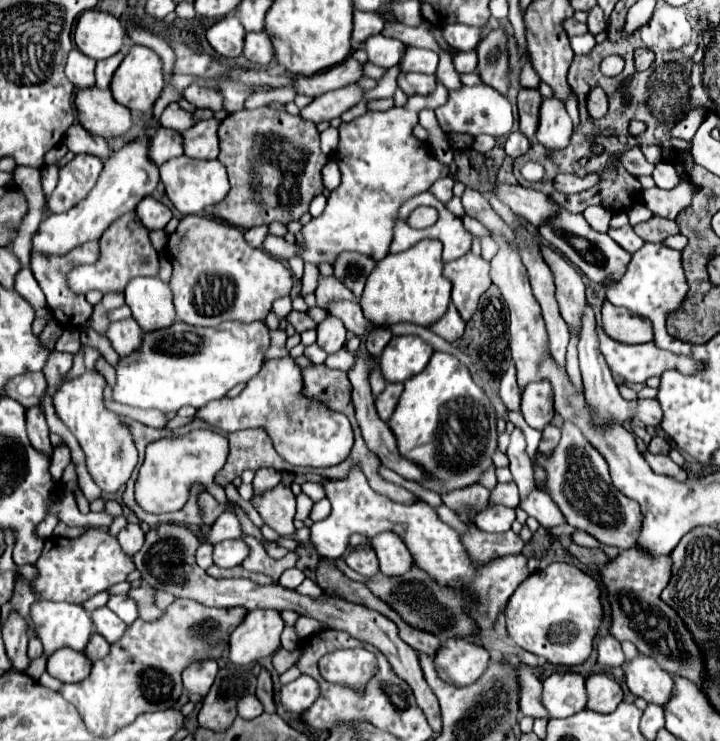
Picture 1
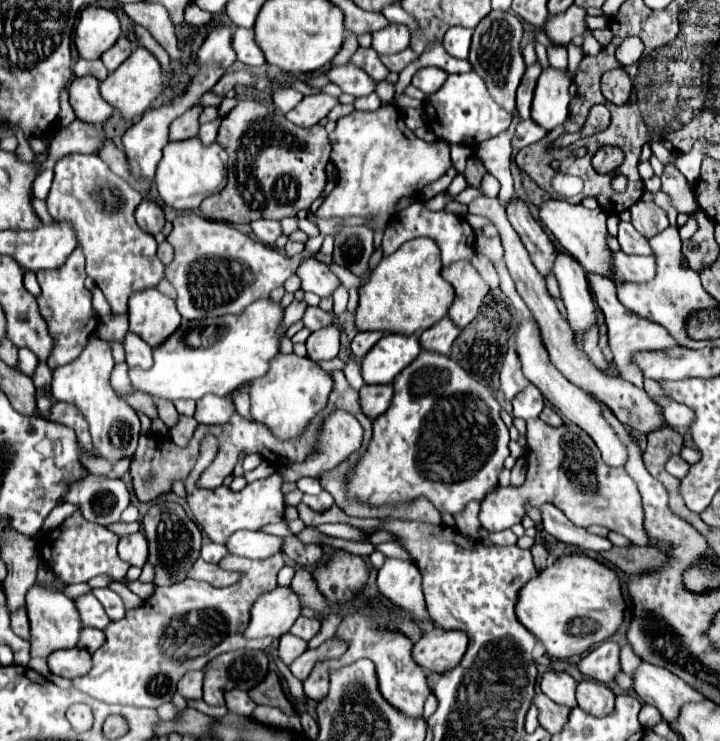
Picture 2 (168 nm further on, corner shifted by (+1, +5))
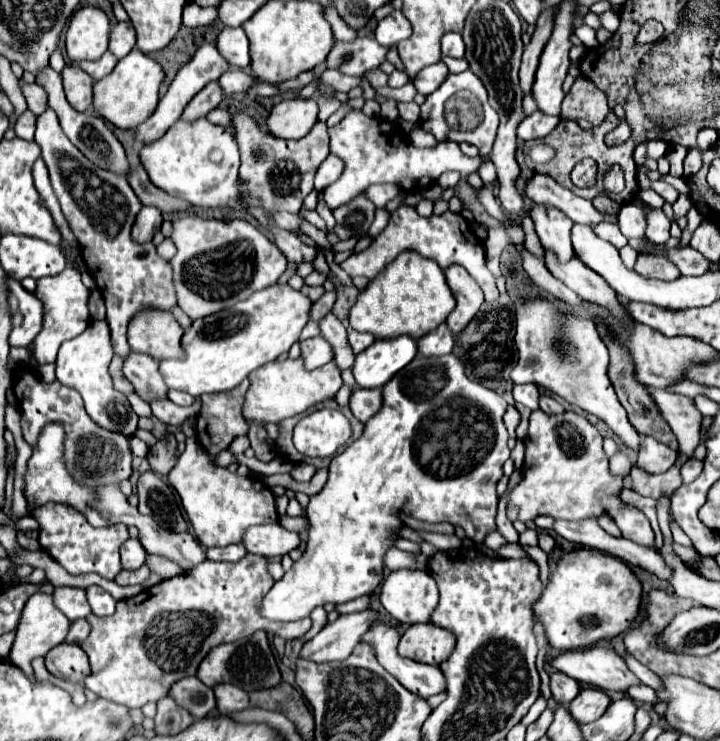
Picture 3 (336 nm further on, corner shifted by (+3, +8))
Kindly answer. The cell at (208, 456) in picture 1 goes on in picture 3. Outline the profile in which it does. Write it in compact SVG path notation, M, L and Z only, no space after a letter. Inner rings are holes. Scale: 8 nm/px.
M187 438L187 448L169 472L169 482L181 496L181 504L189 522L193 524L193 532L199 544L205 548L237 544L243 540L243 534L249 526L279 520L271 490L251 476L243 478L227 468L211 464L207 450L197 444L197 438Z

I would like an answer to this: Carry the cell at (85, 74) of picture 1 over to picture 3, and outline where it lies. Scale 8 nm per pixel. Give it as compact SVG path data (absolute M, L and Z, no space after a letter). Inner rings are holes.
M107 50L99 60L95 62L79 62L81 70L85 70L93 80L101 80L103 76L107 76L117 64L117 58Z

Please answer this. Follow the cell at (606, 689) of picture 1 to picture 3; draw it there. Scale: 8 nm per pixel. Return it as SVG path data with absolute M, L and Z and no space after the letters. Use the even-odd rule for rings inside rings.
M583 688L577 698L569 704L569 714L577 724L587 724L597 720L609 706L609 696L599 688Z

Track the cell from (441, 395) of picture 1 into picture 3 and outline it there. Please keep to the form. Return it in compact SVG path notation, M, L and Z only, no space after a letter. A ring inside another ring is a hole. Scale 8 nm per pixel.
M449 354L449 356L439 356L439 358L421 358L417 356L409 366L405 366L405 370L401 370L401 374L397 374L397 378L391 378L385 386L383 386L383 406L381 410L369 418L369 422L365 422L365 430L361 434L359 440L355 440L345 452L341 452L339 456L335 456L329 464L329 480L325 484L325 488L311 496L309 498L309 504L307 504L307 518L309 518L309 538L307 538L307 546L305 546L305 552L303 556L293 564L293 568L289 572L285 572L285 576L273 584L273 588L269 590L269 594L263 598L261 602L261 614L269 620L277 620L277 622L289 622L289 620L301 620L305 616L311 614L313 608L317 606L325 606L327 602L333 602L333 604L343 604L343 602L349 602L357 596L365 596L365 594L371 594L381 582L383 582L383 556L389 548L395 546L395 540L399 538L397 536L397 530L403 528L403 522L399 518L399 514L407 514L407 516L413 516L413 518L419 518L423 522L449 522L453 526L461 526L467 534L467 538L471 538L475 544L481 544L483 538L495 530L495 516L497 516L497 492L495 492L495 486L499 482L499 478L503 476L503 462L509 458L509 448L507 448L507 430L505 430L505 424L503 424L503 414L505 414L505 408L507 408L507 402L493 390L481 386L481 384L475 384L473 380L469 380L465 376L465 368L463 368L463 362ZM451 438L457 438L457 444L449 444Z

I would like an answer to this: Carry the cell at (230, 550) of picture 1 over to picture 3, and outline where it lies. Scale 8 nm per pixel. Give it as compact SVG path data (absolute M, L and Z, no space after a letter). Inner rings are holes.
M277 522L253 526L243 538L243 544L249 552L261 554L265 558L281 558L283 554L289 554L293 548L297 548L299 542L301 538L297 532L289 532Z

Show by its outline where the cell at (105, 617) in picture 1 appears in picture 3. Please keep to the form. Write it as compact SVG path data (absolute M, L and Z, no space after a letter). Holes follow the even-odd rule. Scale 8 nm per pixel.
M61 586L53 590L53 604L59 608L69 620L85 618L91 614L89 604L85 602L85 590L83 588L69 588Z

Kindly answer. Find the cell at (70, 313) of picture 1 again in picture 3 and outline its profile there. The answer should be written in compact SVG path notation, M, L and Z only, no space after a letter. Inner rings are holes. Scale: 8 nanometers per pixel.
M67 266L61 274L47 276L47 278L39 278L37 280L35 296L45 306L43 330L33 340L33 344L35 344L35 358L37 358L37 364L47 364L47 362L55 362L57 360L59 346L65 340L71 340L71 338L79 336L89 326L89 322L91 322L91 316L89 316L89 310L87 310L89 290L83 286L79 270L73 268L73 266Z

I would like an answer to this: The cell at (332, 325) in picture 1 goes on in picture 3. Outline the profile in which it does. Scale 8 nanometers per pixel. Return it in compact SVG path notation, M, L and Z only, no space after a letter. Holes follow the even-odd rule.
M321 336L303 340L299 344L301 344L301 358L303 358L303 364L307 370L315 370L315 368L327 364L333 356L331 346Z

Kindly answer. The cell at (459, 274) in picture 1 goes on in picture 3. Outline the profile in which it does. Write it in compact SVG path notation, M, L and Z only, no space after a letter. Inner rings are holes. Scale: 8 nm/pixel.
M451 266L449 270L445 270L445 278L449 288L453 290L453 298L457 300L455 310L447 316L447 326L453 334L459 334L479 312L483 294L477 282L473 282L473 278L469 278L467 270L461 266Z

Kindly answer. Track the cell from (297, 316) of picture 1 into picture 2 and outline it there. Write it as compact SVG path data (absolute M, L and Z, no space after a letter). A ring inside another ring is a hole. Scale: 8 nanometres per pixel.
M307 307L305 313L303 313L303 323L305 323L307 329L317 331L317 329L321 329L325 325L331 325L333 323L333 315L321 311L319 307Z

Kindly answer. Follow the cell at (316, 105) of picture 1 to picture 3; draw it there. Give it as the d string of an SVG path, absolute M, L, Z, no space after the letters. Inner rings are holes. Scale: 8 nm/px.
M289 98L275 104L267 118L267 132L281 140L299 140L309 134L317 122L317 104L313 100Z

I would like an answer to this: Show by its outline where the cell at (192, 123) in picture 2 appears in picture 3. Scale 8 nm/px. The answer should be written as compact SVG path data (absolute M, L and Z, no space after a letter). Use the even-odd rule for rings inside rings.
M209 82L205 86L205 90L201 90L185 108L183 112L183 120L195 120L201 116L207 116L213 108L219 106L219 102L223 100L223 90L219 86L219 82Z

